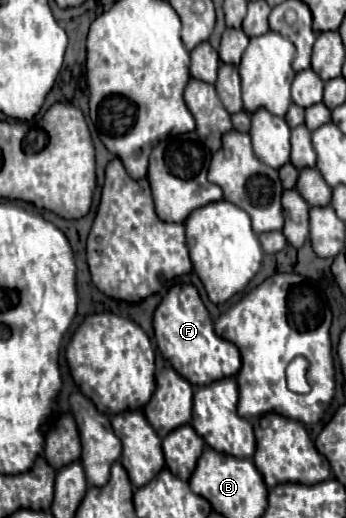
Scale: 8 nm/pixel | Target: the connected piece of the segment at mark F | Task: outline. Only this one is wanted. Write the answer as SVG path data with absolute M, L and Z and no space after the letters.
M175 284L161 300L153 314L153 328L157 348L167 362L193 386L207 386L209 382L235 376L241 368L241 354L233 342L225 342L213 330L213 322L201 296L193 284Z

